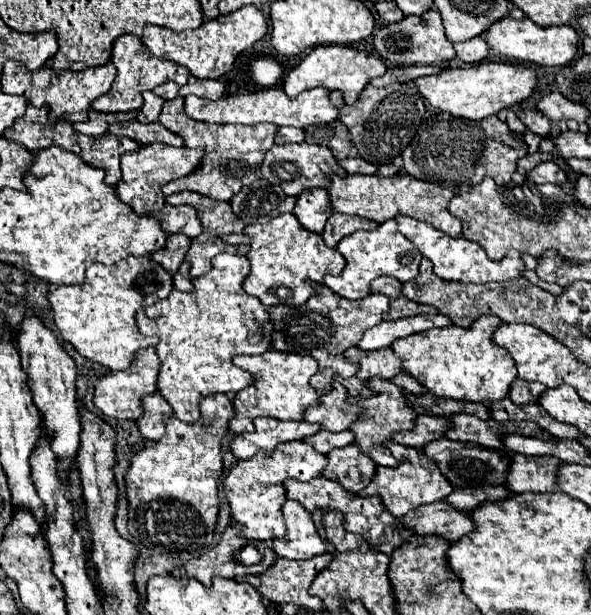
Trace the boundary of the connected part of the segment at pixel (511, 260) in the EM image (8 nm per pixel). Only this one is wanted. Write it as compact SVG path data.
M398 215L394 217L398 227L400 227L400 233L410 239L414 243L414 247L426 257L432 261L432 267L434 267L434 273L446 281L462 281L462 283L488 283L488 281L502 281L502 279L516 279L520 277L520 271L524 269L524 263L520 259L520 253L516 249L510 249L506 253L506 257L498 259L498 261L492 261L486 257L484 249L476 243L476 241L468 241L464 237L448 237L446 233L442 231L436 231L434 227L430 227L428 223L422 223L422 221L416 221L412 217L406 217L406 215Z

